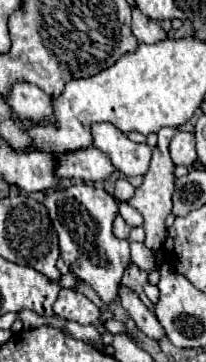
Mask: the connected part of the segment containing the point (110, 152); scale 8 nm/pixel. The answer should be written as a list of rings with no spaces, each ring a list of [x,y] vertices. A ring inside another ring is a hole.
[[[109,122],[91,124],[91,136],[93,146],[105,152],[111,164],[125,176],[143,176],[147,172],[155,146],[131,142],[125,132]]]

